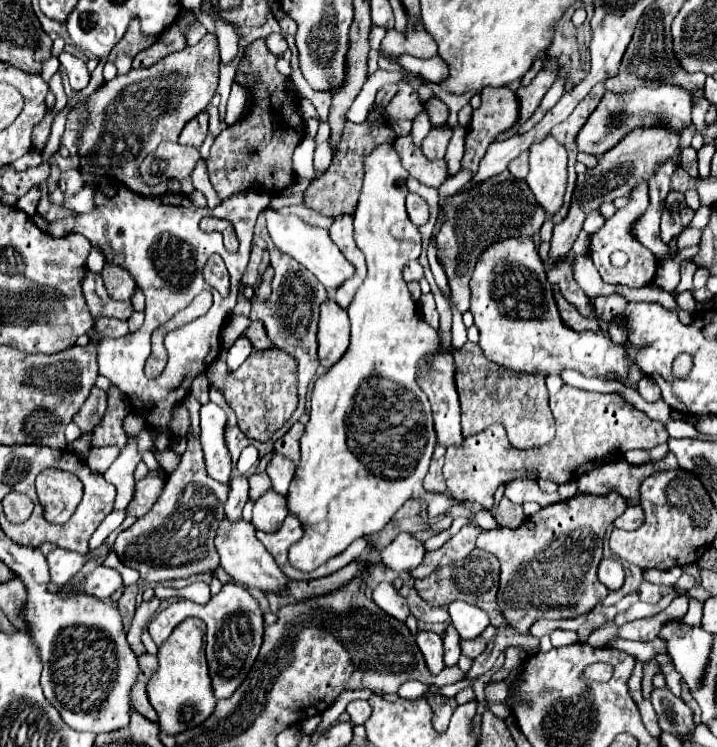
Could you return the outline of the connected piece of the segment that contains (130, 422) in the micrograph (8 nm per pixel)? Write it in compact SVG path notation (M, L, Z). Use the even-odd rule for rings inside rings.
M133 412L123 420L125 434L139 434L141 428L145 428L145 426L147 426L147 422L143 418L139 418L137 414L133 414Z

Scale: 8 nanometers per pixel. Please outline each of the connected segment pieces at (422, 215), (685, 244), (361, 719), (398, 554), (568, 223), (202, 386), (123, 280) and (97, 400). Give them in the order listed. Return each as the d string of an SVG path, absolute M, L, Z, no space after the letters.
M413 192L407 194L407 212L409 212L409 218L411 218L411 222L413 222L415 226L425 224L427 218L429 218L427 202L425 202L421 196L413 194Z
M687 228L679 240L677 240L677 248L691 248L691 246L697 246L701 240L701 230L695 230L695 228Z
M353 700L353 702L349 702L347 712L349 712L353 724L365 724L367 716L371 716L371 704L367 700Z
M399 534L383 552L381 562L383 566L395 572L411 572L417 564L421 564L425 556L425 546L413 534Z
M639 128L629 132L615 148L607 150L595 168L591 168L587 174L577 176L577 186L571 200L569 216L553 228L551 238L551 250L549 250L549 262L555 262L559 258L565 258L571 254L571 246L577 238L577 234L583 228L583 220L589 212L599 208L605 202L613 202L619 196L627 196L637 182L649 182L651 176L667 164L667 160L673 156L675 148L679 146L679 134L669 132L667 128Z
M199 374L199 376L193 380L191 394L193 394L201 404L207 404L207 402L209 402L209 382L207 382L207 376L205 376L205 374Z
M115 264L103 266L103 282L113 300L129 300L135 290L135 280L131 280L131 274L125 268L119 268Z
M93 386L89 398L87 398L85 404L79 408L79 412L73 416L73 422L81 428L83 434L85 434L85 432L91 432L91 430L99 424L99 420L103 418L105 408L107 408L107 402L105 402L105 400L107 400L105 392L103 392L101 388Z

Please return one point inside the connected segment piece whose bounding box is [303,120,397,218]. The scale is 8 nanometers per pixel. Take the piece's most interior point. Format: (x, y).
(337, 191)

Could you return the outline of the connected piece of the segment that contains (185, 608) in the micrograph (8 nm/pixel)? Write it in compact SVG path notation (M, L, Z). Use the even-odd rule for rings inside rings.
M227 582L219 594L211 596L207 604L195 604L195 602L175 602L167 606L163 612L159 612L147 626L153 642L159 646L163 644L173 628L183 622L187 616L197 616L205 620L207 624L207 662L209 662L209 672L215 688L217 698L229 698L239 684L245 680L247 672L257 660L259 648L263 644L263 632L265 632L265 620L259 602L239 584Z

